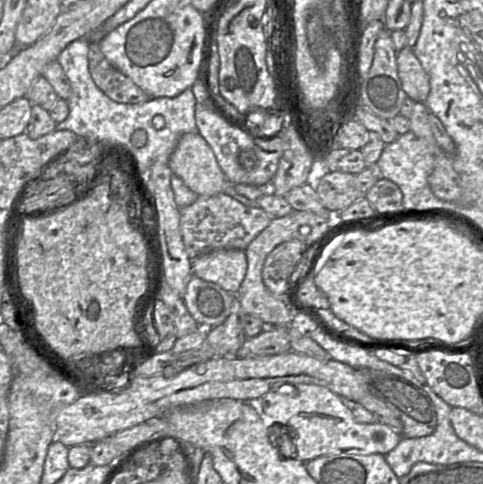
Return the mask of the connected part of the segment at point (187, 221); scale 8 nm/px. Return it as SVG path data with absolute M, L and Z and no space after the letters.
M218 193L199 196L191 205L180 208L180 230L188 256L194 259L216 249L245 250L272 218L275 217L259 206L246 206L225 193Z

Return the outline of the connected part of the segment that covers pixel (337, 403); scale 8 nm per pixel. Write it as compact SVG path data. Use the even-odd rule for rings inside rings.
M283 384L277 391L269 391L261 397L261 409L275 423L289 431L277 438L276 449L285 459L308 462L325 455L386 455L402 439L402 436L388 425L379 422L356 422L341 397L319 385Z

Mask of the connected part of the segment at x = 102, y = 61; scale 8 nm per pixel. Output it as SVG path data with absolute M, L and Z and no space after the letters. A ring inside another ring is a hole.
M90 42L90 48L89 48L89 52L88 52L88 62L89 62L89 71L91 74L91 77L94 81L94 83L96 84L96 86L106 95L108 96L110 99L119 102L119 103L139 103L139 102L146 102L148 100L150 100L151 98L156 98L156 97L151 97L150 95L148 95L146 92L144 92L140 87L138 87L129 77L127 77L126 75L124 75L123 73L121 73L118 69L116 69L108 60L107 58L104 56L103 52L101 51L98 42Z

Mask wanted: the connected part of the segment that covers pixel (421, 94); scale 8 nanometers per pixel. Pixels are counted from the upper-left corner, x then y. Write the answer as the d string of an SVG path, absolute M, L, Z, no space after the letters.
M405 46L397 52L397 67L406 95L415 102L425 102L430 92L430 78L413 48Z

